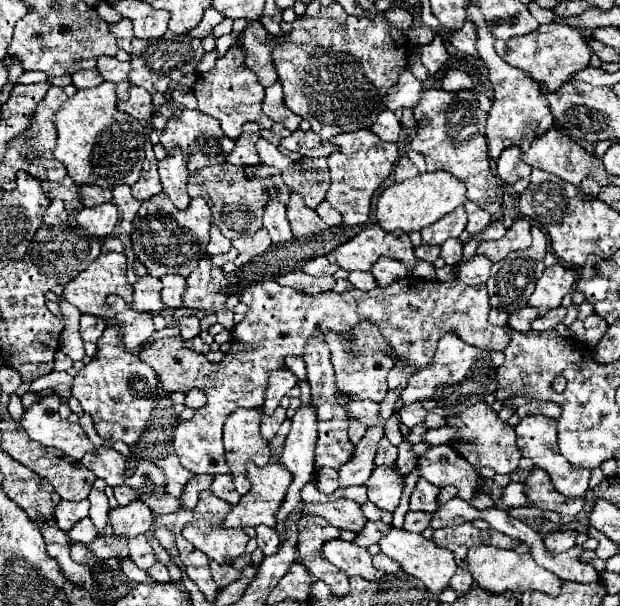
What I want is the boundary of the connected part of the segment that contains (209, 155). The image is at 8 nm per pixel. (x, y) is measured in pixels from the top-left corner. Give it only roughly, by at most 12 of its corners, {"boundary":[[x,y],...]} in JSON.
{"boundary":[[198,110],[170,118],[160,144],[188,170],[224,164],[236,140]]}

